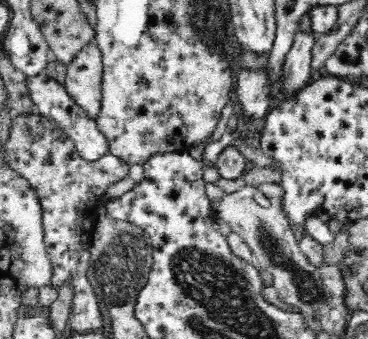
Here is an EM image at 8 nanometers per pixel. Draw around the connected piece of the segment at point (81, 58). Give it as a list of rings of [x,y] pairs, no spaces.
[[[94,42],[85,45],[78,51],[77,57],[68,64],[65,86],[76,103],[94,118],[100,111],[102,78],[101,49]]]

